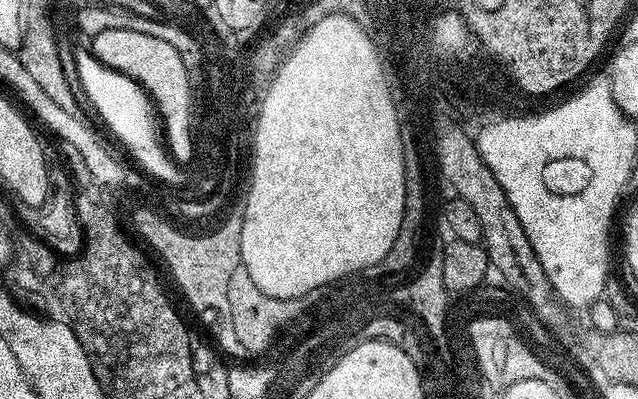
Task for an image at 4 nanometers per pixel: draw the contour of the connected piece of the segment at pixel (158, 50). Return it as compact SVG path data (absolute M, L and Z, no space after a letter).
M102 30L102 34L91 37L90 50L107 68L129 76L136 84L152 88L152 96L160 100L160 108L164 108L164 116L168 116L168 132L172 132L170 147L184 153L188 149L189 111L194 94L186 87L182 60L176 57L175 50L168 48L162 38L138 34L138 30Z

